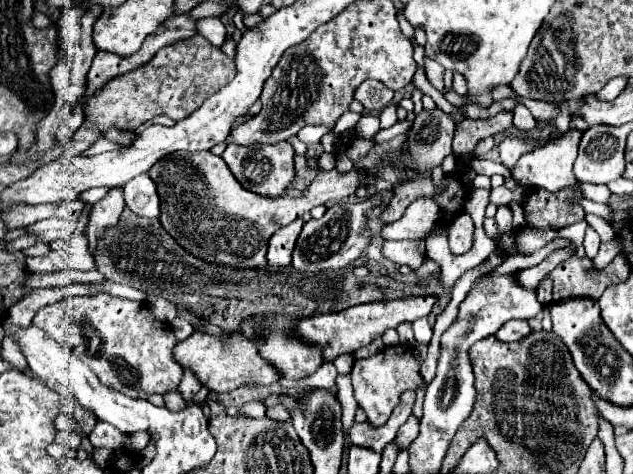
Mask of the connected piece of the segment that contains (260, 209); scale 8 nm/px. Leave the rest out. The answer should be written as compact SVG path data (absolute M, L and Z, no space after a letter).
M175 151L149 171L161 199L161 225L181 247L205 261L231 267L265 267L267 239L287 223L309 213L313 207L353 195L359 185L357 169L341 175L335 169L319 173L299 197L263 197L247 191L229 171L227 163L211 151Z

